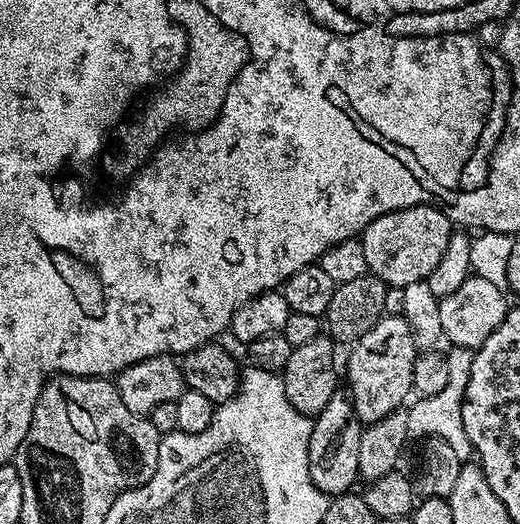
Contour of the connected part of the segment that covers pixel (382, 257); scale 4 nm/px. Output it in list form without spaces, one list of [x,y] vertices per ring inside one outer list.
[[[412,205],[406,209],[396,209],[387,215],[379,215],[359,235],[363,256],[367,259],[367,267],[372,276],[377,277],[388,288],[405,289],[411,283],[428,281],[431,271],[439,267],[439,259],[443,259],[443,251],[447,251],[447,243],[453,237],[455,226],[449,220],[449,214],[436,205]]]

